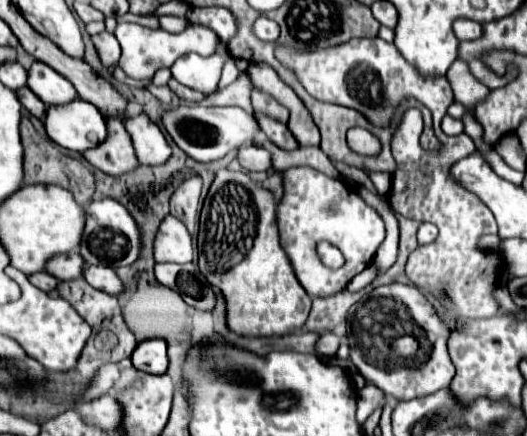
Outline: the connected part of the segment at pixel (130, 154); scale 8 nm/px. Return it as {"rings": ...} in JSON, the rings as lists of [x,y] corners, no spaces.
{"rings":[[[107,120],[109,136],[99,148],[93,152],[85,152],[83,156],[101,172],[109,176],[123,176],[135,168],[139,168],[139,160],[135,148],[131,144],[131,136],[123,124],[123,120]]]}

